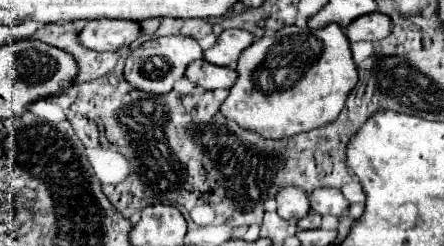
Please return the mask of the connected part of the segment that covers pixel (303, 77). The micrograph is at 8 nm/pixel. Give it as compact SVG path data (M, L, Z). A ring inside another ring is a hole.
M330 23L322 29L300 29L300 27L282 27L274 35L264 35L256 39L246 51L242 51L236 63L238 79L230 87L228 97L224 99L220 111L226 119L236 121L248 131L254 131L266 139L288 139L292 135L318 129L326 123L332 123L342 111L348 93L358 81L356 65L352 61L350 41L346 41L344 31Z

